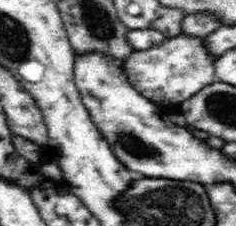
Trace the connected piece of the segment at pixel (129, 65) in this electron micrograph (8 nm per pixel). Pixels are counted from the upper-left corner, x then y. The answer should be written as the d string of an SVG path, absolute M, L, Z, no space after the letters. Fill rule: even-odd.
M181 32L175 37L165 38L155 47L135 50L132 56L121 63L137 93L162 109L166 109L166 104L169 104L169 110L177 110L183 101L196 95L204 86L219 82L215 74L217 57L209 48L207 38Z

